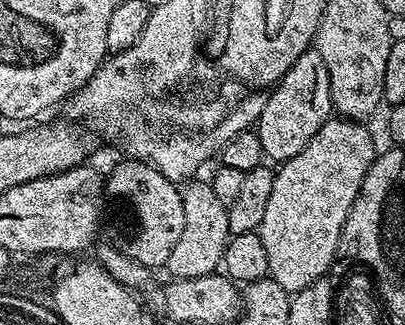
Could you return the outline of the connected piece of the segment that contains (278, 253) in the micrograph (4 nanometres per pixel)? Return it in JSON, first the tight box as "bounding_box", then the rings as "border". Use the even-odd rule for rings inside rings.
{"bounding_box":[256,117,375,293],"border":[[[332,117],[319,129],[316,137],[312,137],[312,141],[308,141],[308,145],[296,153],[296,157],[285,160],[275,170],[272,194],[268,196],[268,210],[256,234],[264,241],[264,250],[268,253],[269,278],[274,279],[280,289],[291,293],[304,289],[312,285],[312,281],[323,278],[329,272],[326,271],[329,267],[335,266],[342,227],[375,156],[372,137],[365,122]]]}

